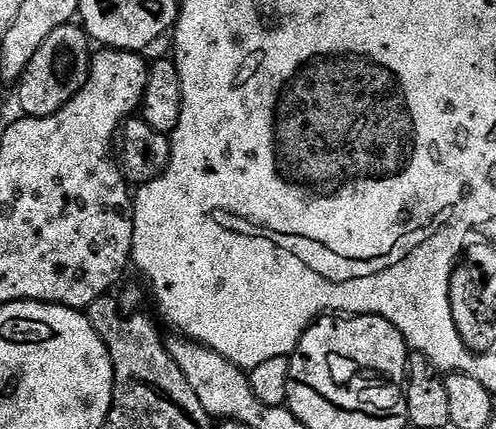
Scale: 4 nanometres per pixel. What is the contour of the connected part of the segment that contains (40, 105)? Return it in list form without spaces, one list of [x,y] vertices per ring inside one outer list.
[[[78,23],[62,24],[57,30],[53,30],[53,34],[49,34],[49,38],[41,42],[41,50],[33,54],[29,66],[23,71],[23,77],[17,82],[22,115],[38,118],[52,116],[62,110],[91,76],[92,55],[92,41]]]

